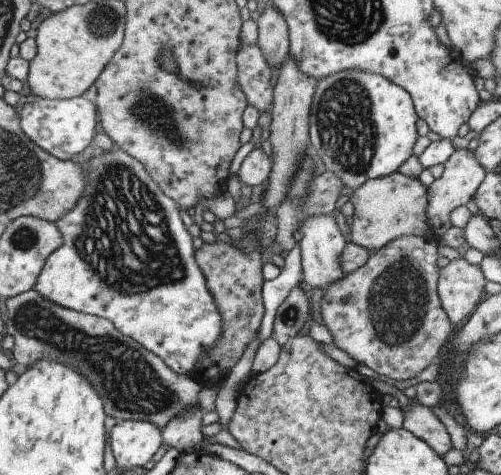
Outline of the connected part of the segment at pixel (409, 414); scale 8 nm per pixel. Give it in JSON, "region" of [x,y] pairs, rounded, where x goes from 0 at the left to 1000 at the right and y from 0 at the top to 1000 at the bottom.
{"region":[[[838,851],[832,857],[820,857],[816,865],[802,867],[806,872],[802,899],[854,937],[878,964],[904,943],[892,905],[858,869],[854,857]]]}

